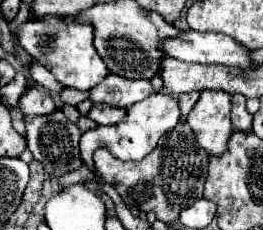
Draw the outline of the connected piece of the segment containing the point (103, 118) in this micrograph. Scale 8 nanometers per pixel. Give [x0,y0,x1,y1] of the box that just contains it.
[88,104,126,126]

